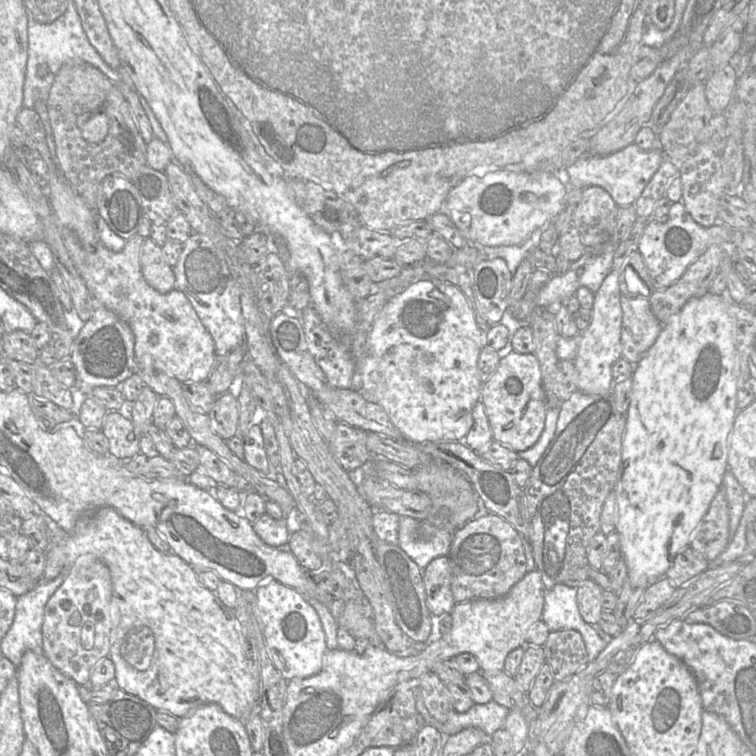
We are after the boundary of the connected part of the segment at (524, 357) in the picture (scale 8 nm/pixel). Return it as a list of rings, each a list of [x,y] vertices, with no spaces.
[[[511,346],[509,351],[500,359],[492,376],[482,385],[481,401],[485,407],[493,440],[515,452],[522,452],[538,441],[545,426],[548,407],[537,357],[534,354],[520,354]]]

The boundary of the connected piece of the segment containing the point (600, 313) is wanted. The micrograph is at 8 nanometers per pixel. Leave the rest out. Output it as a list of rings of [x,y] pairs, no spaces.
[[[612,270],[595,293],[591,323],[580,334],[580,342],[574,364],[578,371],[578,390],[583,393],[593,395],[612,392],[612,387],[615,383],[612,376],[612,366],[622,357],[621,295],[619,271]]]

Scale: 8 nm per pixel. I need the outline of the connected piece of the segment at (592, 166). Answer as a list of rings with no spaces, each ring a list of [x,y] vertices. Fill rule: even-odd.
[[[633,143],[607,156],[587,154],[568,166],[566,170],[573,188],[600,186],[610,194],[618,207],[624,207],[635,204],[664,159],[662,149],[642,151]]]

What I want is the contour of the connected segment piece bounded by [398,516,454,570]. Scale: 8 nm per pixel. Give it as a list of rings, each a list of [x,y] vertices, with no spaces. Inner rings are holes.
[[[401,516],[398,530],[398,546],[422,570],[434,559],[448,556],[454,532],[437,530],[429,540],[418,537],[420,521],[408,516]]]

